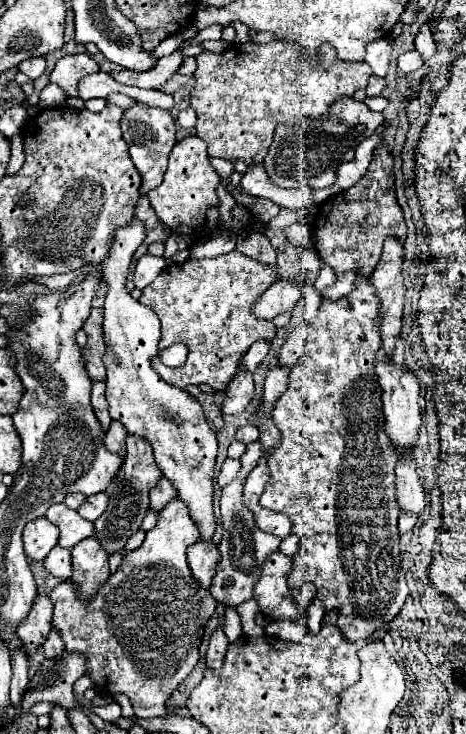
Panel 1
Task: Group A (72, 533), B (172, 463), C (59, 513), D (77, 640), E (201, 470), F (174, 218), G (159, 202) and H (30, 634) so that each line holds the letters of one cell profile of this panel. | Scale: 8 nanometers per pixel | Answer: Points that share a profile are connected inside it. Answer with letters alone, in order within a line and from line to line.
A C
B E
D
F G
H

